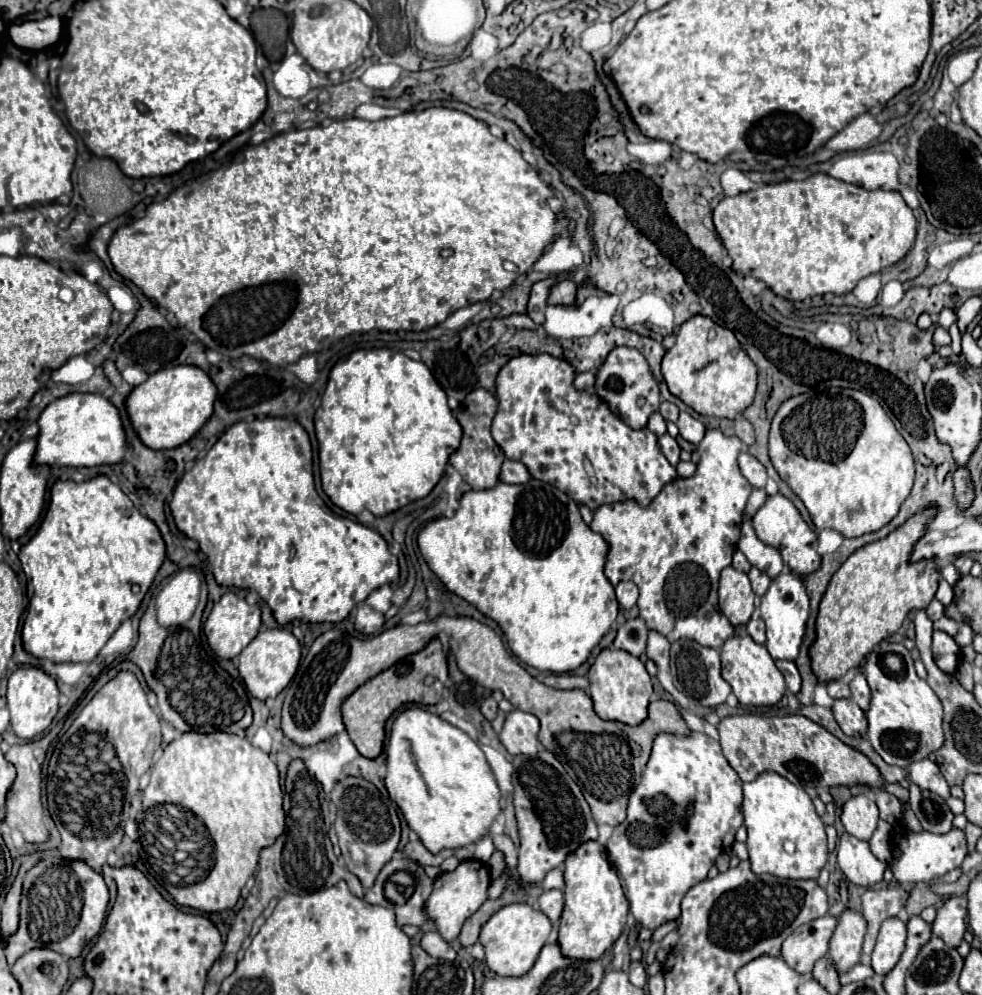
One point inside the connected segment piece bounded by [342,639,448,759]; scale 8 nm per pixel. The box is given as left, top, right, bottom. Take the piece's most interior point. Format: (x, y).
(419, 679)

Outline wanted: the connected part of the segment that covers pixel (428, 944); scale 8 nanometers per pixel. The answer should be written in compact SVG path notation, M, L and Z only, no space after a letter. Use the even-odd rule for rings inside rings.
M432 931L432 933L426 933L420 941L420 947L432 955L432 957L440 957L440 959L446 959L446 961L454 961L456 957L456 951L440 937L440 933Z

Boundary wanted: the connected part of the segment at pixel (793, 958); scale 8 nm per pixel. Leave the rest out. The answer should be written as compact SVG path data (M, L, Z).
M824 915L800 925L782 943L782 959L800 975L810 975L814 963L828 953L828 941L836 927L836 917Z

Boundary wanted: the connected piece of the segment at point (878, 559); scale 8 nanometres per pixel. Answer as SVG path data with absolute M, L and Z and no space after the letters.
M936 509L908 519L900 529L872 545L854 551L846 563L832 575L816 615L816 639L808 649L810 669L818 683L840 679L886 637L896 633L912 609L926 609L938 587L938 569L934 561L910 563L912 545L924 533L926 523Z

